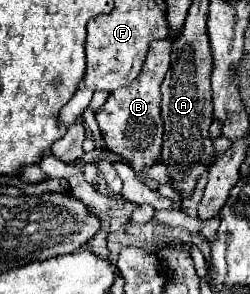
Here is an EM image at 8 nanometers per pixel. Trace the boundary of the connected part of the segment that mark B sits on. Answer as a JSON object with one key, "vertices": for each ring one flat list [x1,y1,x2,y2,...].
{"vertices":[[157,40,151,44,147,60,143,64,141,74,125,88,115,90,103,108,97,112,97,124,109,142,109,150,117,152,119,156,125,158,137,172,145,170,145,166,153,164,159,158,161,152,161,136,163,136,163,120,159,116,159,102,161,102,161,92,159,86,163,82,163,76,169,68,169,56,171,56,171,46,173,40]]}

